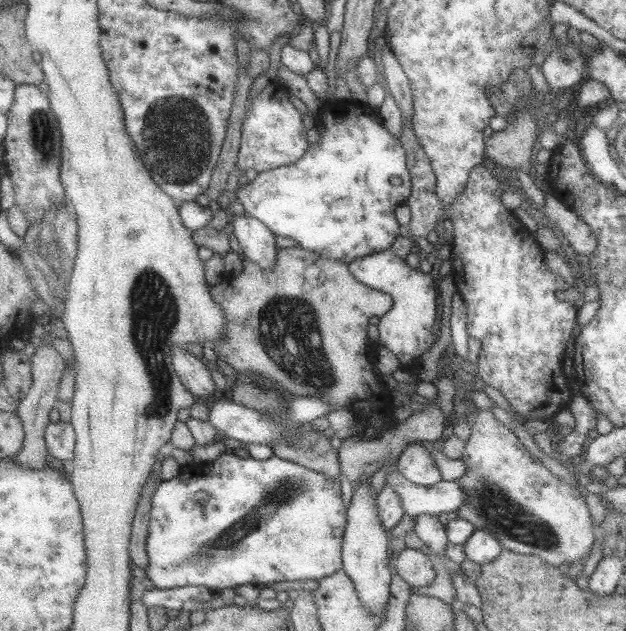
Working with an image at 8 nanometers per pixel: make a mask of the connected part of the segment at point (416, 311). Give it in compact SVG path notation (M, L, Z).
M390 247L370 253L366 257L358 257L347 263L347 268L356 281L388 294L393 301L392 307L379 317L377 344L392 352L404 371L421 372L419 357L437 338L432 333L436 317L436 289L434 287L437 281L435 276L432 273L426 274L419 269L409 267L404 259L394 255Z

